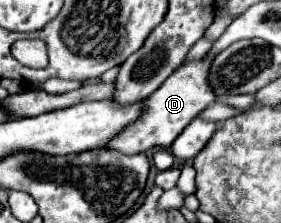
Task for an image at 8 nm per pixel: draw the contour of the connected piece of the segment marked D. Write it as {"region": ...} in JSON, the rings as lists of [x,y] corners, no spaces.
{"region":[[[197,59],[197,61],[181,65],[151,97],[145,99],[145,107],[147,107],[145,117],[129,125],[129,129],[117,135],[107,147],[121,149],[123,153],[145,153],[153,147],[169,147],[177,139],[177,135],[203,109],[207,109],[209,103],[217,99],[213,87],[209,85],[209,69],[211,69],[211,59]]]}

